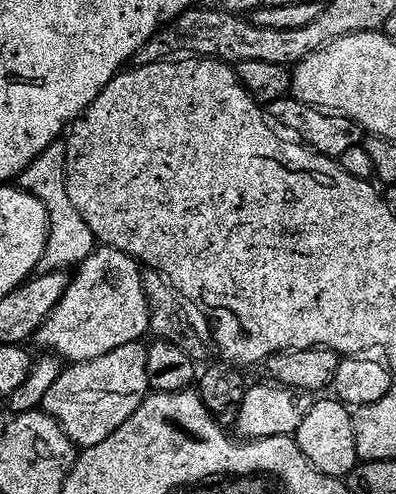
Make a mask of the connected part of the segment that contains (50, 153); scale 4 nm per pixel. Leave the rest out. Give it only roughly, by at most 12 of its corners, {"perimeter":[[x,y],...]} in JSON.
{"perimeter":[[67,142],[51,143],[20,175],[48,214],[39,270],[68,271],[98,250],[70,201]]}

